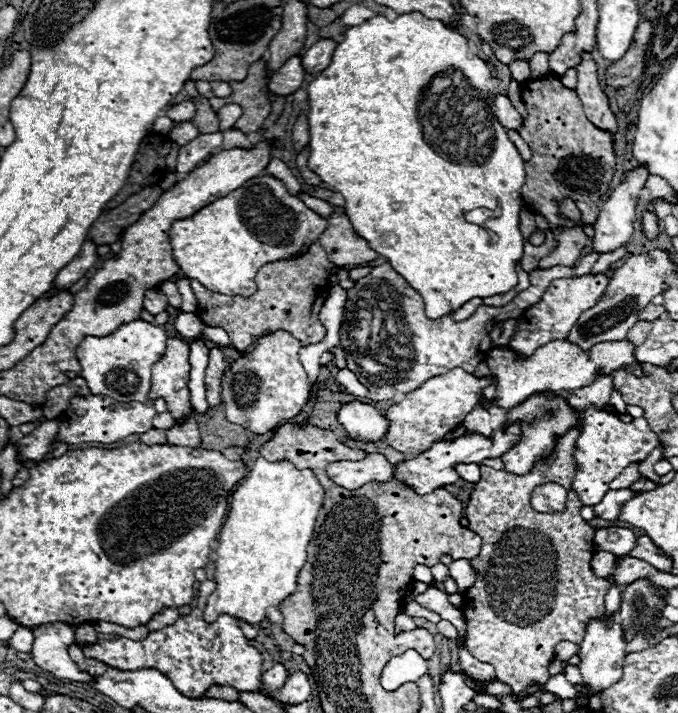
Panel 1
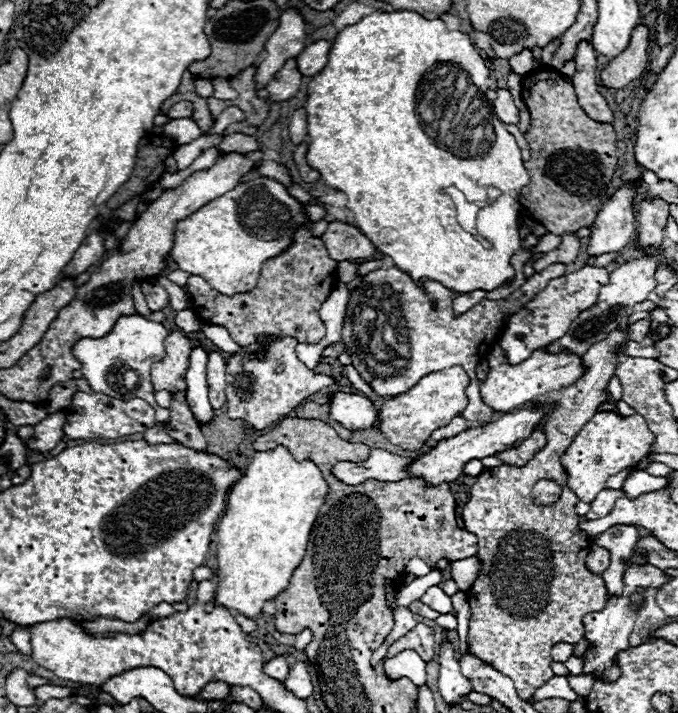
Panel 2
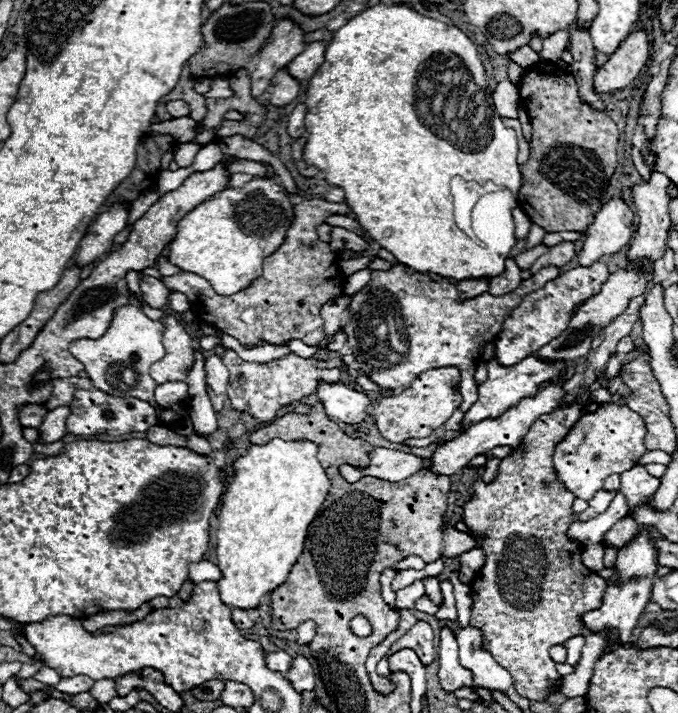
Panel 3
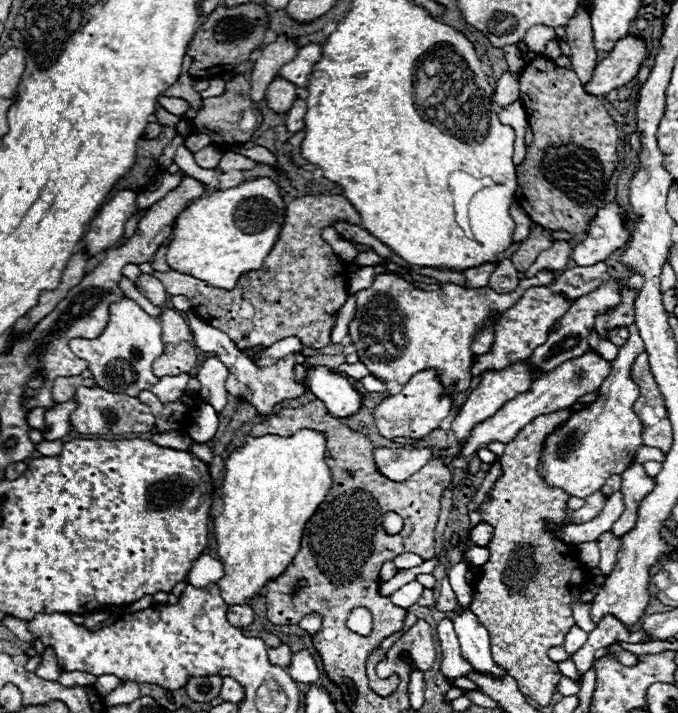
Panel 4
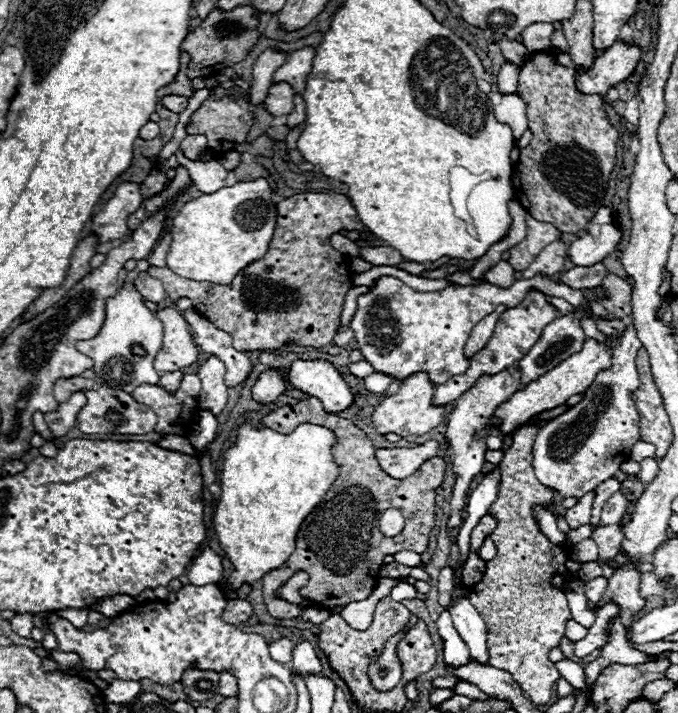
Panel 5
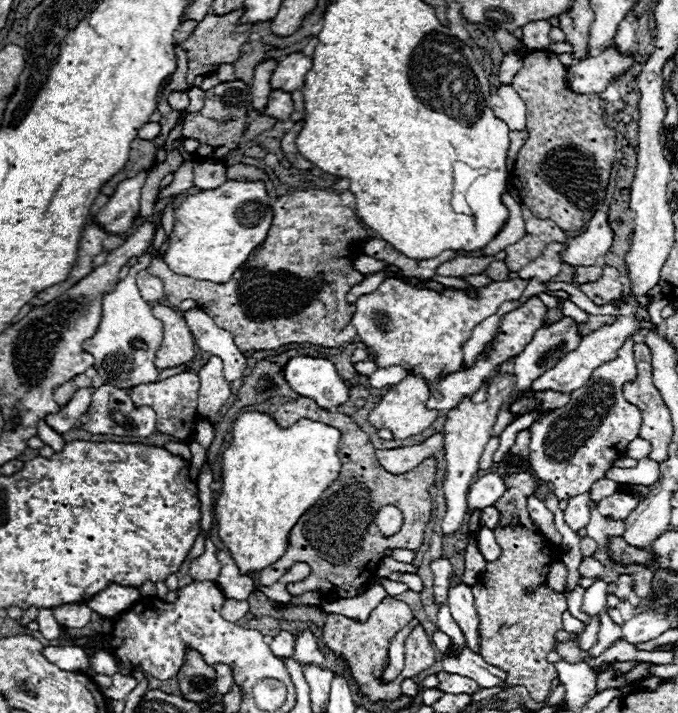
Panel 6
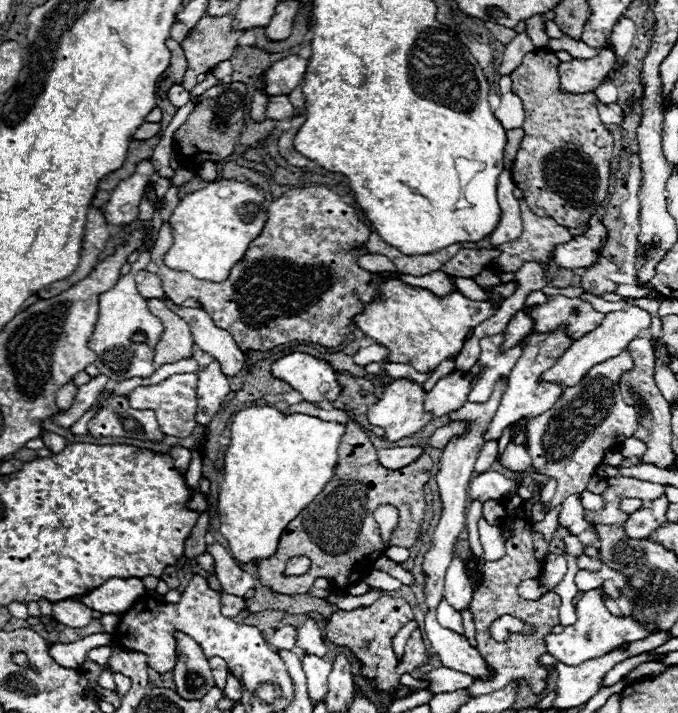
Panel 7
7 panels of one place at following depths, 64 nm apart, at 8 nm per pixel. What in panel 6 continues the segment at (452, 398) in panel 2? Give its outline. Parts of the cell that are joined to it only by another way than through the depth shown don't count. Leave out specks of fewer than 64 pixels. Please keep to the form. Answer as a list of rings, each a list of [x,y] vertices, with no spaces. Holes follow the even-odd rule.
[[[406,376],[404,380],[400,380],[398,384],[394,384],[384,396],[382,400],[372,408],[372,412],[368,414],[368,420],[374,428],[386,428],[392,432],[394,440],[404,440],[404,438],[410,438],[414,434],[420,434],[424,432],[426,428],[432,426],[432,422],[440,416],[440,412],[436,410],[428,410],[426,408],[426,400],[430,396],[430,388],[428,388],[428,382],[420,376]]]

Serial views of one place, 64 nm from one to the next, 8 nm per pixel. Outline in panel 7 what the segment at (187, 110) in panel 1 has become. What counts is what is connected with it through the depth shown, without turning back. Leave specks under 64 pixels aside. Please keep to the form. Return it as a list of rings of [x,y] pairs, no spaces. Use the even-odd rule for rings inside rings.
[[[174,84],[168,90],[168,100],[172,102],[172,106],[180,108],[180,106],[184,106],[190,100],[190,92],[182,84]]]

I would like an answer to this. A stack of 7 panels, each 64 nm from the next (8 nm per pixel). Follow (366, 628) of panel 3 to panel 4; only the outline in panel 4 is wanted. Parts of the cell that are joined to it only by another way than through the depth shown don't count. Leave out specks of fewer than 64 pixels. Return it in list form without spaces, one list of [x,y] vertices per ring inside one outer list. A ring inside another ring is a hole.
[[[360,606],[360,608],[354,608],[350,614],[348,614],[348,620],[346,620],[346,624],[348,624],[348,628],[352,630],[352,632],[358,632],[358,634],[370,634],[370,630],[372,630],[372,614],[364,608],[364,606]]]

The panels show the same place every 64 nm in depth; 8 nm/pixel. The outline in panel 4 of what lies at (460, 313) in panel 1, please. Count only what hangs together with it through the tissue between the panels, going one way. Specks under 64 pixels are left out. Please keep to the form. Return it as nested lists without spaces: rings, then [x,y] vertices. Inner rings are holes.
[[[485,263],[479,267],[468,269],[464,272],[466,278],[465,288],[482,288],[488,286],[490,274],[495,270],[496,265]]]

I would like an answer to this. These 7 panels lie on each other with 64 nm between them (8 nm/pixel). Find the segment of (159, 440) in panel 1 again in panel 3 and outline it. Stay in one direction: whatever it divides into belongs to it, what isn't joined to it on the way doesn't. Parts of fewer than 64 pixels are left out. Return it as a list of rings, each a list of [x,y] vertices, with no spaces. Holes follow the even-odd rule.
[[[152,426],[148,432],[148,440],[152,444],[158,444],[158,446],[180,446],[180,448],[186,448],[186,440],[172,432],[170,428],[164,428],[164,426]]]

